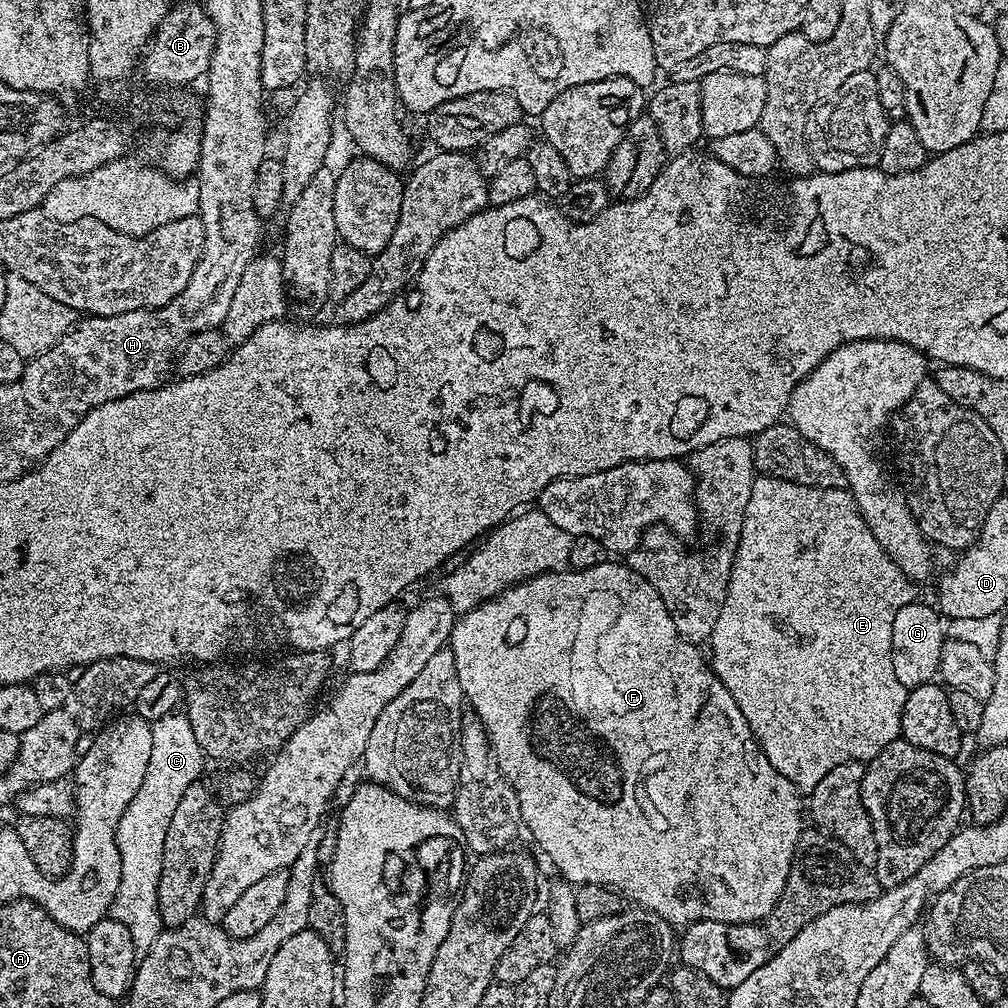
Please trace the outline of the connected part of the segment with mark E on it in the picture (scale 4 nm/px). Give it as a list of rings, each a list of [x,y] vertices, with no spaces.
[[[757,475],[756,481],[752,483],[750,502],[746,502],[740,545],[737,546],[736,556],[732,560],[722,610],[718,614],[718,622],[714,622],[710,637],[710,663],[713,672],[726,686],[726,690],[730,690],[734,702],[738,702],[738,710],[742,710],[750,730],[760,743],[760,749],[764,751],[766,758],[770,758],[770,766],[774,766],[774,770],[778,770],[778,774],[785,776],[798,790],[811,790],[818,786],[818,782],[822,782],[822,778],[826,778],[826,774],[830,774],[830,770],[834,770],[834,766],[842,762],[873,760],[882,749],[890,746],[890,742],[901,739],[902,706],[906,706],[909,689],[904,688],[894,674],[892,631],[894,614],[898,614],[902,606],[917,599],[916,588],[907,580],[909,577],[905,570],[879,543],[851,495],[843,487],[820,487],[824,486],[813,486],[808,482],[795,484],[773,476]]]

